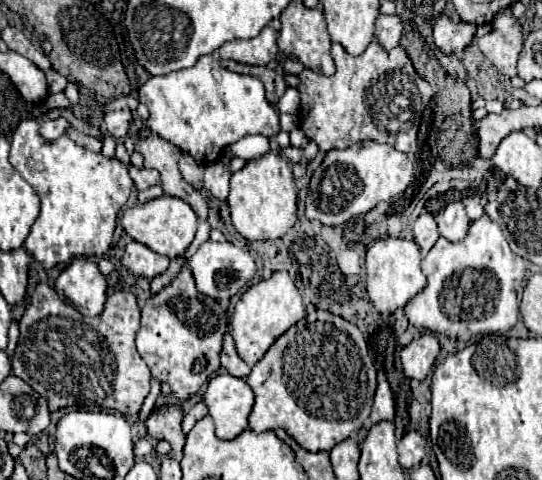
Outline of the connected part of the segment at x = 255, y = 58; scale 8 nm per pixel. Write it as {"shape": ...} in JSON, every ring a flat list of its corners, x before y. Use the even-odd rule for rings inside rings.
{"shape":[[265,26,255,38,249,40,231,40,225,42,217,54,219,58,231,58,241,64,253,64,253,66,265,66,271,60,277,58,277,32,269,26]]}

